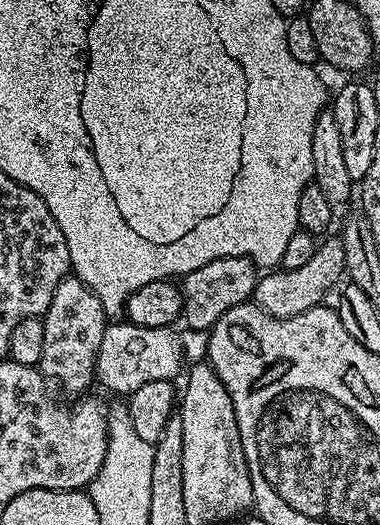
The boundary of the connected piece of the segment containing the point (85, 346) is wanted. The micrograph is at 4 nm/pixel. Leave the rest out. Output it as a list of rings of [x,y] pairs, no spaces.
[[[68,276],[57,284],[49,308],[41,315],[45,324],[45,352],[41,352],[38,369],[44,378],[67,394],[79,396],[96,381],[95,361],[101,348],[101,336],[105,336],[109,316],[101,308],[101,300],[81,279]]]

